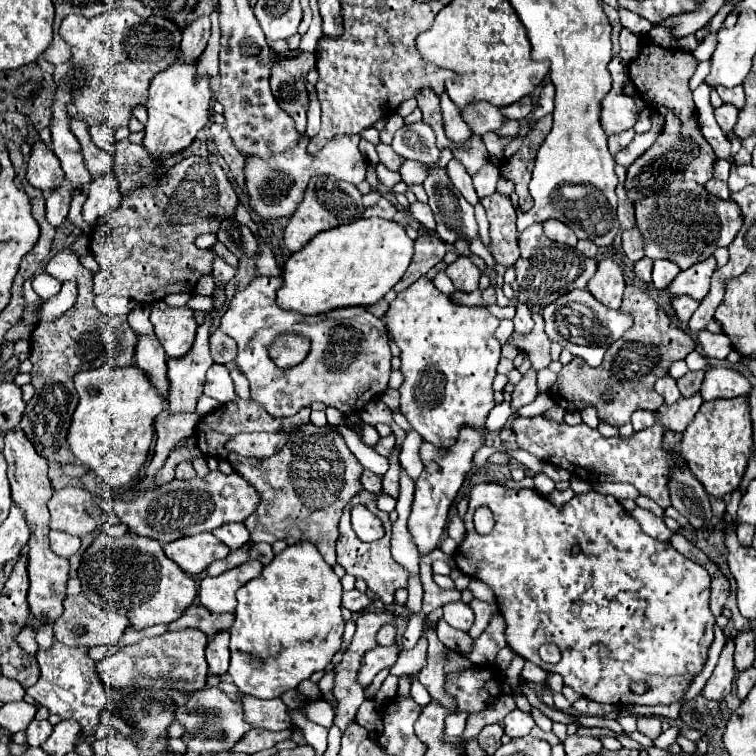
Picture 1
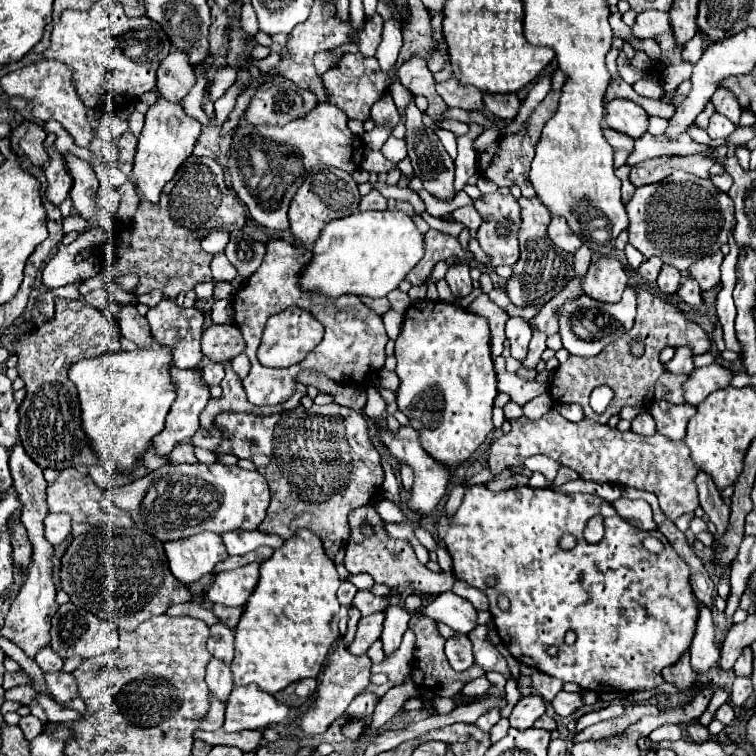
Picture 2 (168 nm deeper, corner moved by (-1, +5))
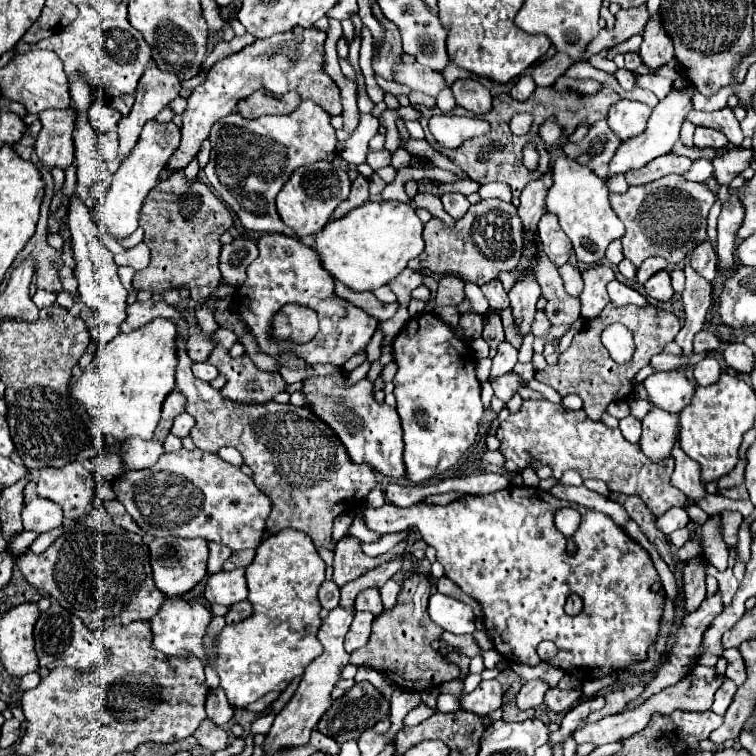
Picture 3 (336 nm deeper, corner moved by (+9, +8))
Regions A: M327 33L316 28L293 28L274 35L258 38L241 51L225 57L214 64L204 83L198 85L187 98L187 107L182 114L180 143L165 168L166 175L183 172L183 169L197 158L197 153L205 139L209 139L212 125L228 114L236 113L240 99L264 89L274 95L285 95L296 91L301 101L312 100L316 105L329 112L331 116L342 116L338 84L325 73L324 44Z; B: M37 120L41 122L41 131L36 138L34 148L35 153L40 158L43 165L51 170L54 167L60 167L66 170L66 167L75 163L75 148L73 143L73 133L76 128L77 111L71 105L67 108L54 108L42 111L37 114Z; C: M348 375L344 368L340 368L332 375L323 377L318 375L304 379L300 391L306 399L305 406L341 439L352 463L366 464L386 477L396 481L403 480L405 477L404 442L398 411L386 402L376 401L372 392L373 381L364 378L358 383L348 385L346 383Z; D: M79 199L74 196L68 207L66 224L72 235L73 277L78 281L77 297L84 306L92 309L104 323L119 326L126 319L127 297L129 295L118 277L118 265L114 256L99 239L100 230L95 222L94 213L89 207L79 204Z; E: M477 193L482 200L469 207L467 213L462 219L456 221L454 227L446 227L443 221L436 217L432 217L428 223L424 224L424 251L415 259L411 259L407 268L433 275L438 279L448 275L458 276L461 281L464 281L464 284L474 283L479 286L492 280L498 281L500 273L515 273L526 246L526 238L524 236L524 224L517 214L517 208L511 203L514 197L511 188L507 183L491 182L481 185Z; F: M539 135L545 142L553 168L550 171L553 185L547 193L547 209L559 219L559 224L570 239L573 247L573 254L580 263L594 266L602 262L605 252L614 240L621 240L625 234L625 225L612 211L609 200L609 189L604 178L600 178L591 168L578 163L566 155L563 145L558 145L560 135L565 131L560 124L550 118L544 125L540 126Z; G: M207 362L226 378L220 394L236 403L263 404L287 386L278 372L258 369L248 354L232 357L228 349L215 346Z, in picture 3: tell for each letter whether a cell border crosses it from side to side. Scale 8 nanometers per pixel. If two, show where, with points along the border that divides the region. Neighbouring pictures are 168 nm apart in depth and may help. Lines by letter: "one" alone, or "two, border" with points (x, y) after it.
A: one
B: one
C: one
D: one
E: two, border (482, 200), (496, 197), (510, 202)
F: one
G: one

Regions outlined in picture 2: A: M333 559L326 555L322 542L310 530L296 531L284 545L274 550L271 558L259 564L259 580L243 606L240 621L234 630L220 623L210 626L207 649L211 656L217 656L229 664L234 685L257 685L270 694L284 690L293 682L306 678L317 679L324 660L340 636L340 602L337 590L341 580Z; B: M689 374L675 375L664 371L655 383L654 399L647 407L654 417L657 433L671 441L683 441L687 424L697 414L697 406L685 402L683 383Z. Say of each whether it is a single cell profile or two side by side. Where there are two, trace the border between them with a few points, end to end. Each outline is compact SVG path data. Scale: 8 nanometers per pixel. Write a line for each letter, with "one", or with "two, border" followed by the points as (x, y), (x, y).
A: two, border (233, 631), (234, 651), (229, 665)
B: two, border (654, 399), (666, 399), (675, 403), (684, 402)

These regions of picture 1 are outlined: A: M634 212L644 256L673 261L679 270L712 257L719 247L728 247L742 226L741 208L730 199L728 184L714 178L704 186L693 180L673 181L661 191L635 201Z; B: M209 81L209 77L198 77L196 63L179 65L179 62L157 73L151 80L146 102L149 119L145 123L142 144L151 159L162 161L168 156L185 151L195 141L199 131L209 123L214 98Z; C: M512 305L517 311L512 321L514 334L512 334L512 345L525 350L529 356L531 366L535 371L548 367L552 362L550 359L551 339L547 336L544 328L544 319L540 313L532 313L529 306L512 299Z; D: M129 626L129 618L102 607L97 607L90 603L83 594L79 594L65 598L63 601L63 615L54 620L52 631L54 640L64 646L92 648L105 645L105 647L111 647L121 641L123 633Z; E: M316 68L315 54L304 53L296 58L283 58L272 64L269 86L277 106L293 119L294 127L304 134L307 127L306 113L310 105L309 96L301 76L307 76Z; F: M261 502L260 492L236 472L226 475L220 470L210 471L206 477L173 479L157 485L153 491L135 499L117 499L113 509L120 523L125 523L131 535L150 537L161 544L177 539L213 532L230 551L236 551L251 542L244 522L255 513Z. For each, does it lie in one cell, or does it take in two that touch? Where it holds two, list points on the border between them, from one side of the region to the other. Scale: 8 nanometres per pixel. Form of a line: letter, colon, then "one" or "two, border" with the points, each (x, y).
A: two, border (704, 185), (716, 196), (724, 199), (729, 198)
B: one
C: two, border (532, 314), (533, 326), (529, 332), (527, 334), (514, 334)
D: one
E: one
F: two, border (243, 524), (241, 522), (229, 522), (212, 531)

